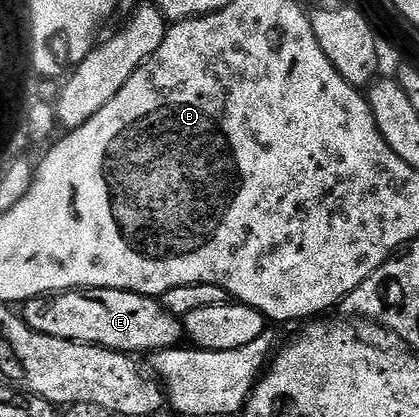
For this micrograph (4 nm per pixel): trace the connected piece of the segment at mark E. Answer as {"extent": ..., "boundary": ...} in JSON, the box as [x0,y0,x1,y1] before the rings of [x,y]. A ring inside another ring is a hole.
{"extent":[20,288,184,354],"boundary":[[[83,288],[72,292],[60,292],[51,297],[37,296],[21,305],[20,315],[28,327],[40,334],[48,334],[52,338],[64,338],[81,344],[100,346],[113,352],[153,354],[165,348],[177,348],[184,340],[183,321],[171,314],[163,306],[161,299],[115,288]]]}

